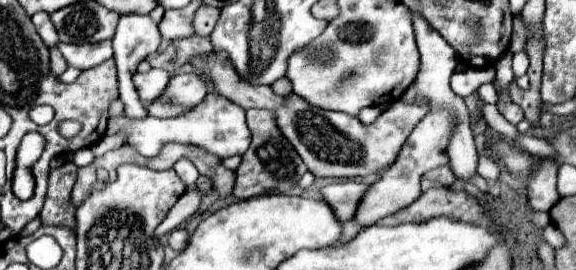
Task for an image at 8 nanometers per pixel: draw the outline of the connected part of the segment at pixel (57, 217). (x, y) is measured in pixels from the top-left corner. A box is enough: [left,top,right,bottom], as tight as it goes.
[41,161,77,227]

